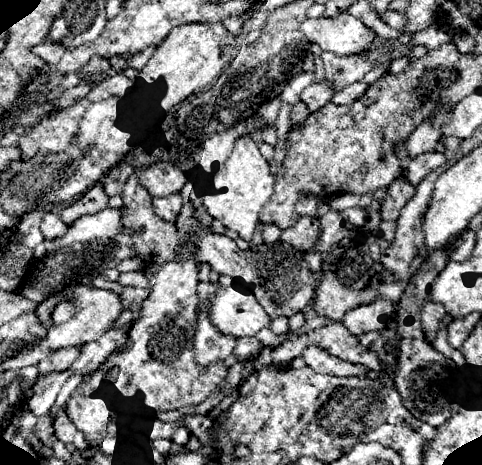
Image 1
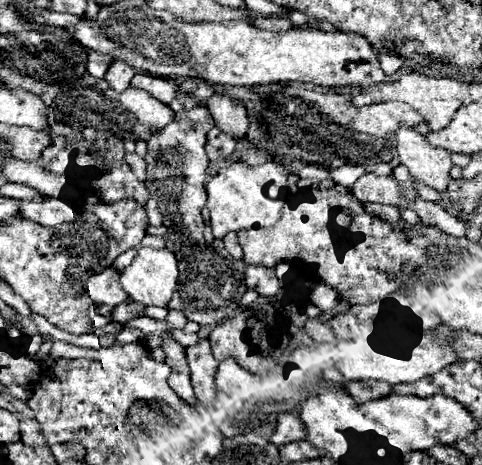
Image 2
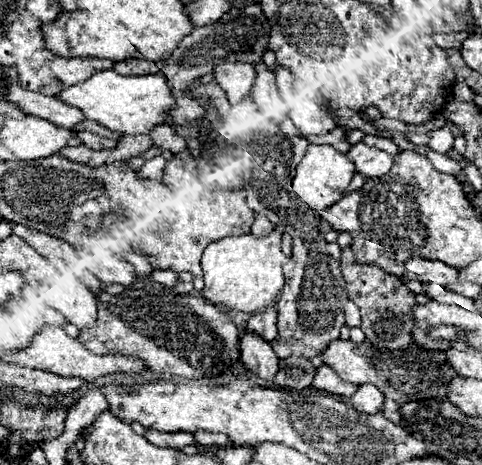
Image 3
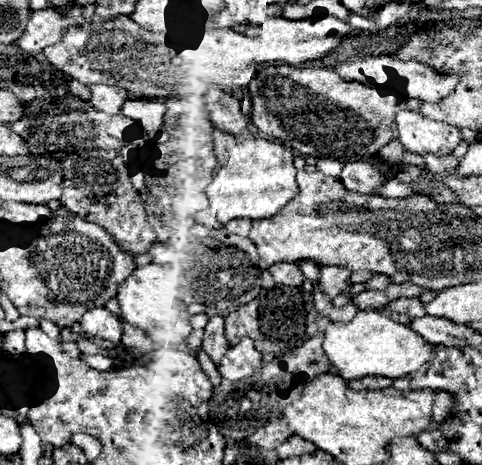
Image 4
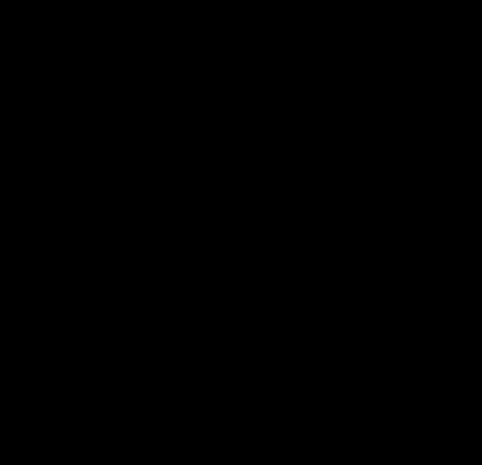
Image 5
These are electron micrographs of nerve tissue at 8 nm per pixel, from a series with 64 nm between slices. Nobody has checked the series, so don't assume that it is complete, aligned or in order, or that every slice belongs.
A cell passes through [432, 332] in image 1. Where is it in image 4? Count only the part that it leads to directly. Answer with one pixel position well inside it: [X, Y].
[276, 434]

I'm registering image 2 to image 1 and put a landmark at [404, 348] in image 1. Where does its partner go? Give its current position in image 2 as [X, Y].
[255, 420]

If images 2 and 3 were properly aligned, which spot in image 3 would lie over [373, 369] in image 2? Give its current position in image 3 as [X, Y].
[129, 86]

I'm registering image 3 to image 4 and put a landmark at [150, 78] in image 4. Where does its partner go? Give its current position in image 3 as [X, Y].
[331, 418]

